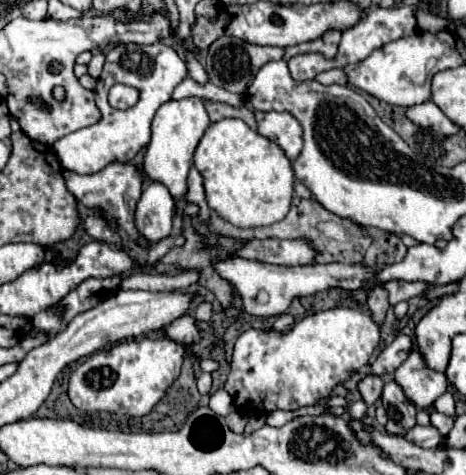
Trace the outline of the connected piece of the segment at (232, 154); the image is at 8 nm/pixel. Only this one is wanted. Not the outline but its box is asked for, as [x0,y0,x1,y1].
[193,119,295,227]

